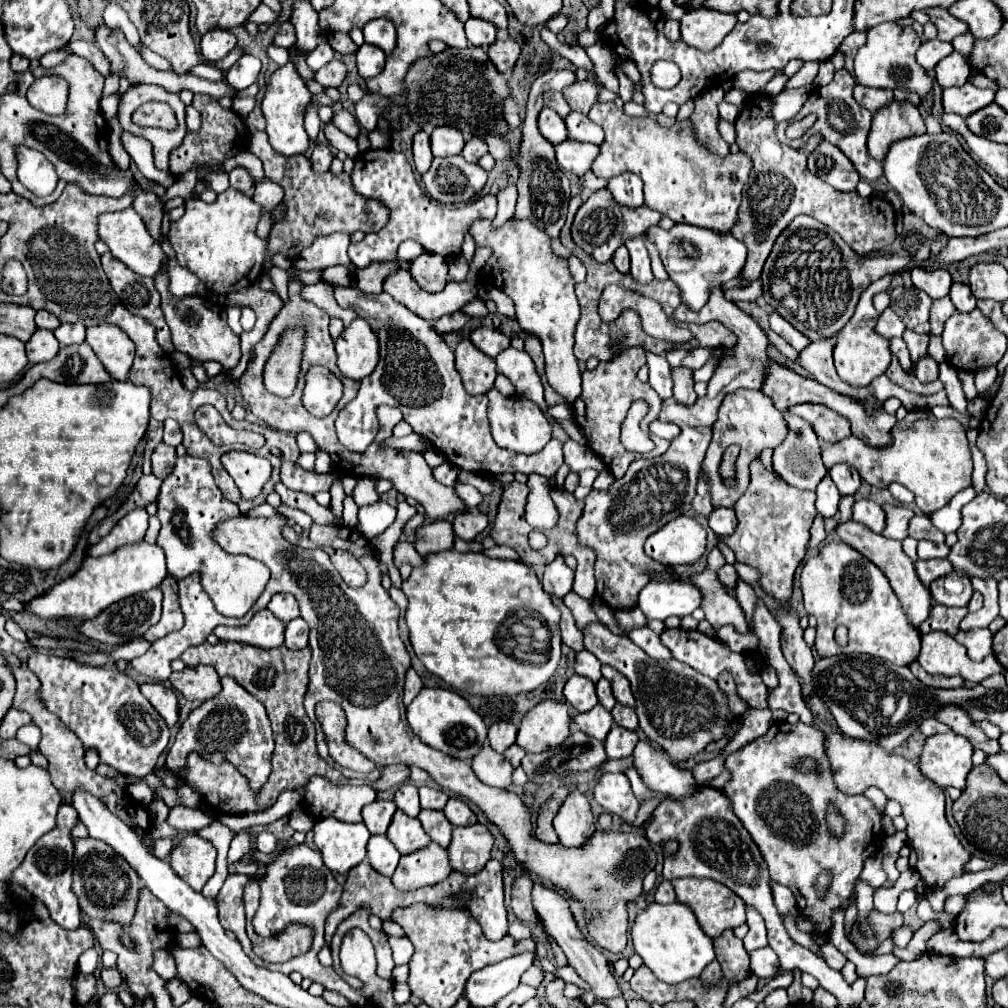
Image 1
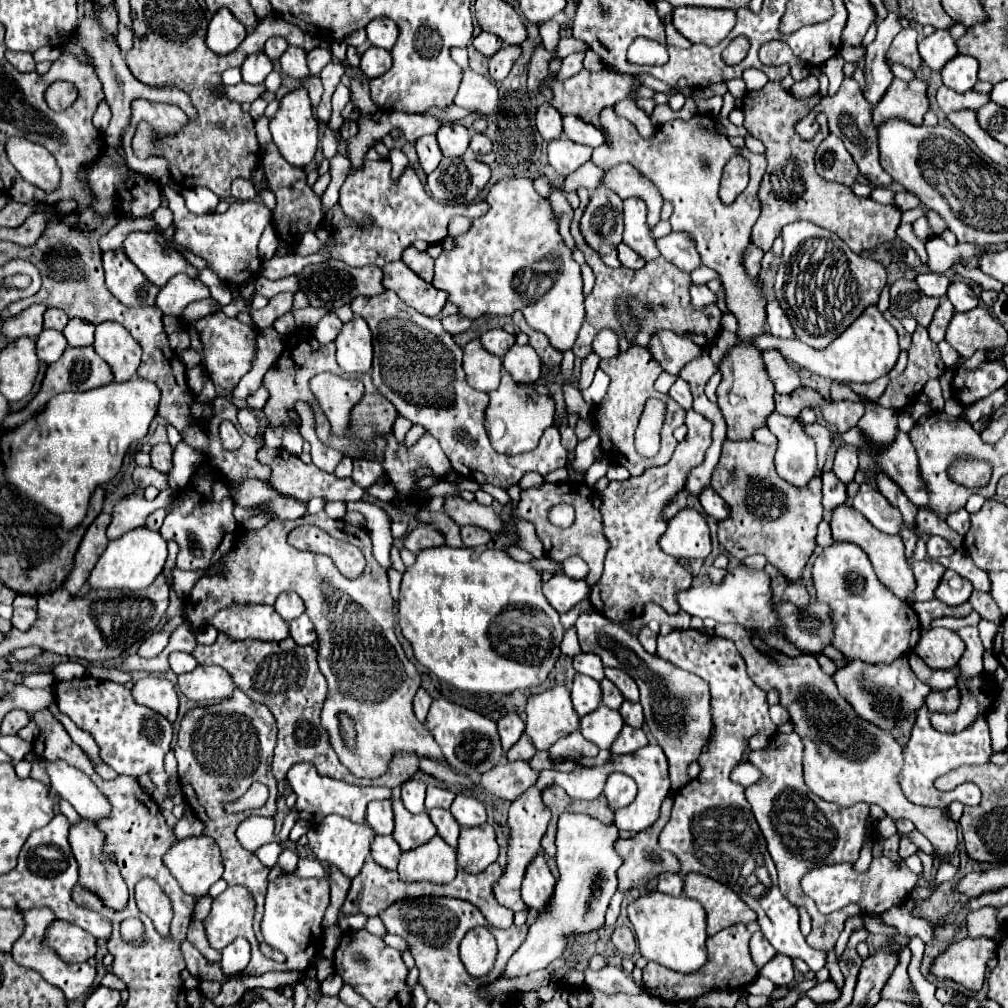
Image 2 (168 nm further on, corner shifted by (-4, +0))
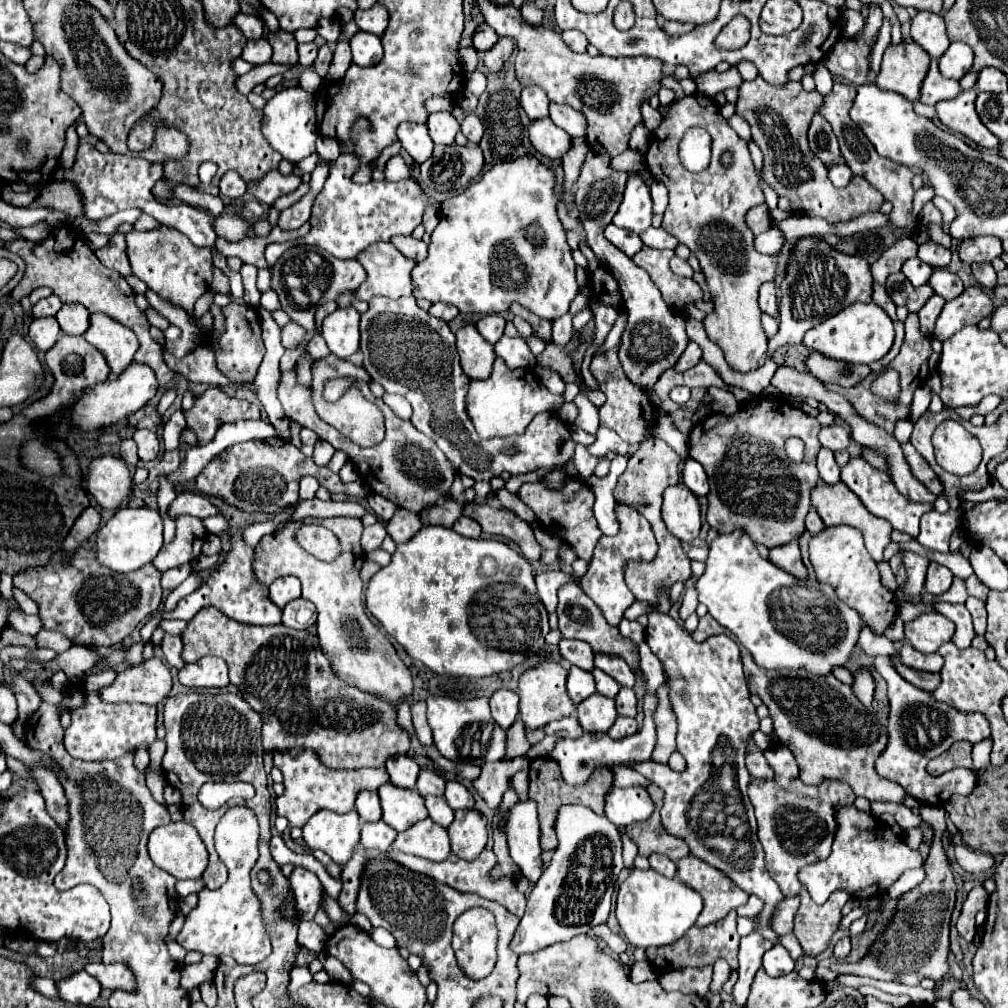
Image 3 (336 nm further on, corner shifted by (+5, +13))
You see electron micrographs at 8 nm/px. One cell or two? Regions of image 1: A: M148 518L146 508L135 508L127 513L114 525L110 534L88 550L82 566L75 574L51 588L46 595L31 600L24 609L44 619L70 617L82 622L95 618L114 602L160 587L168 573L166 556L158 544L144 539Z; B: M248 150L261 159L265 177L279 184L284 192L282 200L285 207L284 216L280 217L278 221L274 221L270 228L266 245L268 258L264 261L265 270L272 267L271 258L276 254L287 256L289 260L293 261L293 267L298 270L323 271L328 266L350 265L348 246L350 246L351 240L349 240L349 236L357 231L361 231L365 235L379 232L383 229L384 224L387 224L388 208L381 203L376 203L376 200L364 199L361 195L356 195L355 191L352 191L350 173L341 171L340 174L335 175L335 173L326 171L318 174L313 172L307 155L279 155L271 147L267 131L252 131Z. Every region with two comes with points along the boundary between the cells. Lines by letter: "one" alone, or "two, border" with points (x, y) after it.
A: two, border (144, 539), (134, 543), (125, 543), (102, 555), (87, 555)
B: two, border (350, 234), (345, 231), (334, 231), (326, 235), (319, 235), (298, 254), (294, 261)

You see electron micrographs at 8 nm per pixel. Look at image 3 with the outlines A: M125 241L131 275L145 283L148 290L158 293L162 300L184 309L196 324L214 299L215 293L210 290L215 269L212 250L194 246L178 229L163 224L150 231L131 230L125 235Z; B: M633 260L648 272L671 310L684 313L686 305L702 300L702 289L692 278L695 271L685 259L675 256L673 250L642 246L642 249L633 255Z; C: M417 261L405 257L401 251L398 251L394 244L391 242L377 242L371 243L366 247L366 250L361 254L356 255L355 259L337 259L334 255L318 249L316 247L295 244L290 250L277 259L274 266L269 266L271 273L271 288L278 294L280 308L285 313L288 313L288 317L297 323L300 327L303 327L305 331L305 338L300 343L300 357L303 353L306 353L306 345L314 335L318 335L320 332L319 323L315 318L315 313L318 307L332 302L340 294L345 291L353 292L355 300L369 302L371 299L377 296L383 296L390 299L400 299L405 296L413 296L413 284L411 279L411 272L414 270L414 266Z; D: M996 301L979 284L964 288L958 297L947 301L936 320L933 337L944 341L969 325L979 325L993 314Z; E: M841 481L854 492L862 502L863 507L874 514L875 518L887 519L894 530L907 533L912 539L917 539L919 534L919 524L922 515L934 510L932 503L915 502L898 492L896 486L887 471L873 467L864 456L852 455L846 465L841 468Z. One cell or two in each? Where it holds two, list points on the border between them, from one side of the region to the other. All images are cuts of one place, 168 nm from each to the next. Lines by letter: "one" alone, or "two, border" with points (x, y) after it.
A: two, border (209, 290), (195, 302), (193, 308), (195, 317), (192, 319)
B: two, border (674, 256), (668, 262), (669, 268), (676, 274), (691, 278)
C: two, border (355, 257), (365, 270), (365, 278), (352, 291)
D: one
E: one

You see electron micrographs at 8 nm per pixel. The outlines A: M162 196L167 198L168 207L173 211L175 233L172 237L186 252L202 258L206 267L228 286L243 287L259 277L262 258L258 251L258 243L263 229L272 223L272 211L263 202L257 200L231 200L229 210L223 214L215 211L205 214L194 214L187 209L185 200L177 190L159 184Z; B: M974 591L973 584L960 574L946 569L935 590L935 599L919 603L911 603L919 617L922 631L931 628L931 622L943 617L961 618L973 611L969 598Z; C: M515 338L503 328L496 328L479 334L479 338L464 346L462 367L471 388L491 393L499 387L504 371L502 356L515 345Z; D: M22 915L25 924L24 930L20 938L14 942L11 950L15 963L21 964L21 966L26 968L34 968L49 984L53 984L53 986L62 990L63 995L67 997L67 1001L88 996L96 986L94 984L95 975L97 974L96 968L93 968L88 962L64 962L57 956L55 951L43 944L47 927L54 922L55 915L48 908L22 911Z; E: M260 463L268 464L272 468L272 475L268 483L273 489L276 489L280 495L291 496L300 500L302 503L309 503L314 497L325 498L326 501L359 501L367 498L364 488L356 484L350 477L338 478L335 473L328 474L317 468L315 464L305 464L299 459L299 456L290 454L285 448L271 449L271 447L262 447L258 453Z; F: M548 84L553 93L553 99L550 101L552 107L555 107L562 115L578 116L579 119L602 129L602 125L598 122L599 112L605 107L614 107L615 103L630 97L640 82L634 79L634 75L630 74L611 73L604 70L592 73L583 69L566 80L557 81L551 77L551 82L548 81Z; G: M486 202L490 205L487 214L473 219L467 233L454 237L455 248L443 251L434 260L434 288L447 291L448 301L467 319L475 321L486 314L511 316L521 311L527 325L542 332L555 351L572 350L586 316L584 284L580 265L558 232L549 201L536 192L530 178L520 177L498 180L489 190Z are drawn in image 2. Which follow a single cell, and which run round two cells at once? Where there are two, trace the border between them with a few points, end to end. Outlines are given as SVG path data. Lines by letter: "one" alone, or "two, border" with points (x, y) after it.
A: one
B: two, border (935, 599), (939, 599), (948, 605), (958, 605), (967, 601)
C: two, border (479, 338), (480, 343), (489, 352), (501, 358)
D: one
E: one
F: one
G: one

